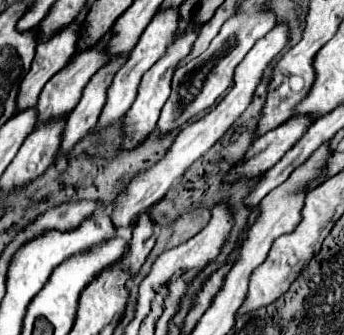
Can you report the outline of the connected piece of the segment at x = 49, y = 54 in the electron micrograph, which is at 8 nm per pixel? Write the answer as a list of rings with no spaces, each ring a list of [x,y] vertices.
[[[81,17],[75,19],[69,27],[65,27],[55,37],[41,41],[37,45],[37,53],[31,63],[31,69],[19,87],[17,111],[23,111],[23,107],[31,107],[31,103],[37,103],[43,83],[47,83],[47,79],[51,79],[51,75],[55,75],[55,71],[59,71],[59,67],[67,63],[67,59],[71,59],[71,55],[75,53],[75,43],[79,39],[79,25],[81,25]]]

